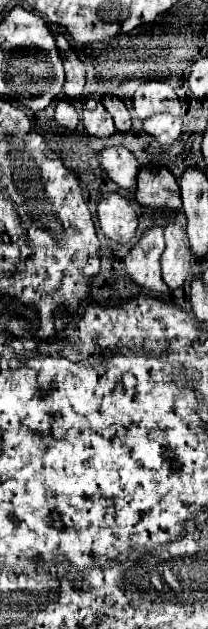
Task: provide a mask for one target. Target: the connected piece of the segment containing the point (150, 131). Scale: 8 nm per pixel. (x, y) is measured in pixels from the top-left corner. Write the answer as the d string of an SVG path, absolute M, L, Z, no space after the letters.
M165 113L165 115L155 115L143 121L143 131L153 139L157 139L163 147L169 147L179 139L181 125L183 125L181 117L173 117Z

